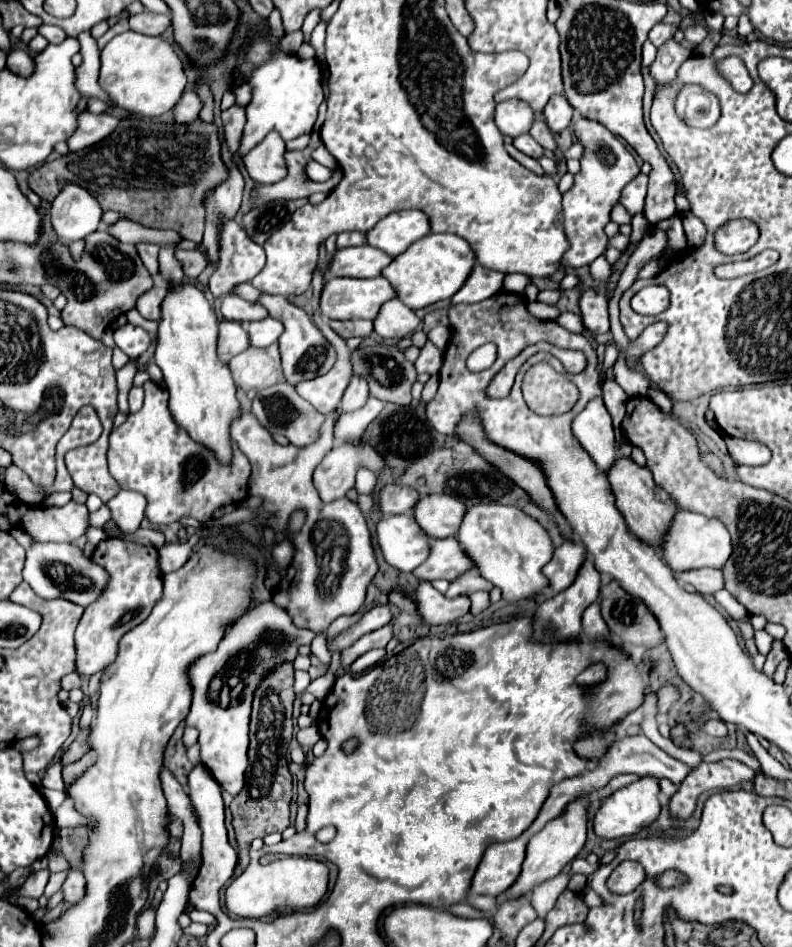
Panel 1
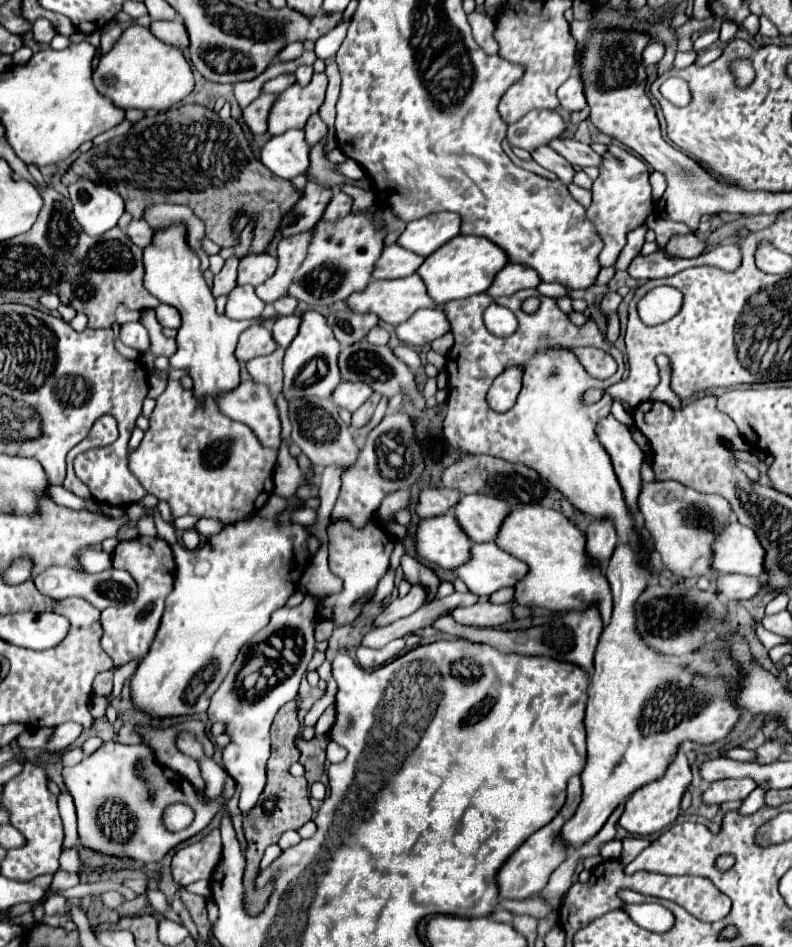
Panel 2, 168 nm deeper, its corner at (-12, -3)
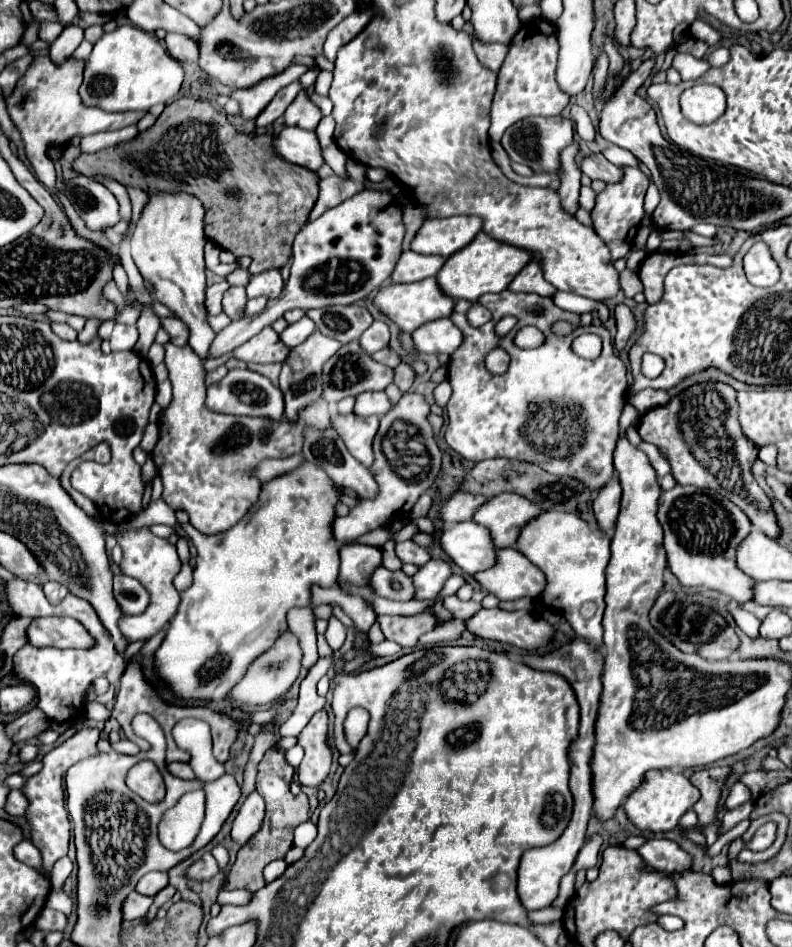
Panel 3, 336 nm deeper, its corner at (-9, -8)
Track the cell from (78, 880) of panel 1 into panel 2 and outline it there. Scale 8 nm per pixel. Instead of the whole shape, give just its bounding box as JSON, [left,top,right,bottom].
[101,892,125,908]

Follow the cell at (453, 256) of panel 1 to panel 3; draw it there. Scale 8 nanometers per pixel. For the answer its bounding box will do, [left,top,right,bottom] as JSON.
[436,233,534,301]

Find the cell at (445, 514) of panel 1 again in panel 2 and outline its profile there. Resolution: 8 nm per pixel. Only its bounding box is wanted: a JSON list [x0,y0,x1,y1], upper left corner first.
[453,494,509,542]

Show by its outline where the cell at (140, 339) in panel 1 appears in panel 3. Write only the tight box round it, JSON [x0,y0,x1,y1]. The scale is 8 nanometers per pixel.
[110,323,138,351]

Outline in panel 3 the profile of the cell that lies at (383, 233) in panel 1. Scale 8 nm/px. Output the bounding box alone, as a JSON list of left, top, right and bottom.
[412,215,482,257]

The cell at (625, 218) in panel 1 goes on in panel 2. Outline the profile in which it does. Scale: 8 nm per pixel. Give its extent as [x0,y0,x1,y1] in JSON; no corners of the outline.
[643,214,691,248]

